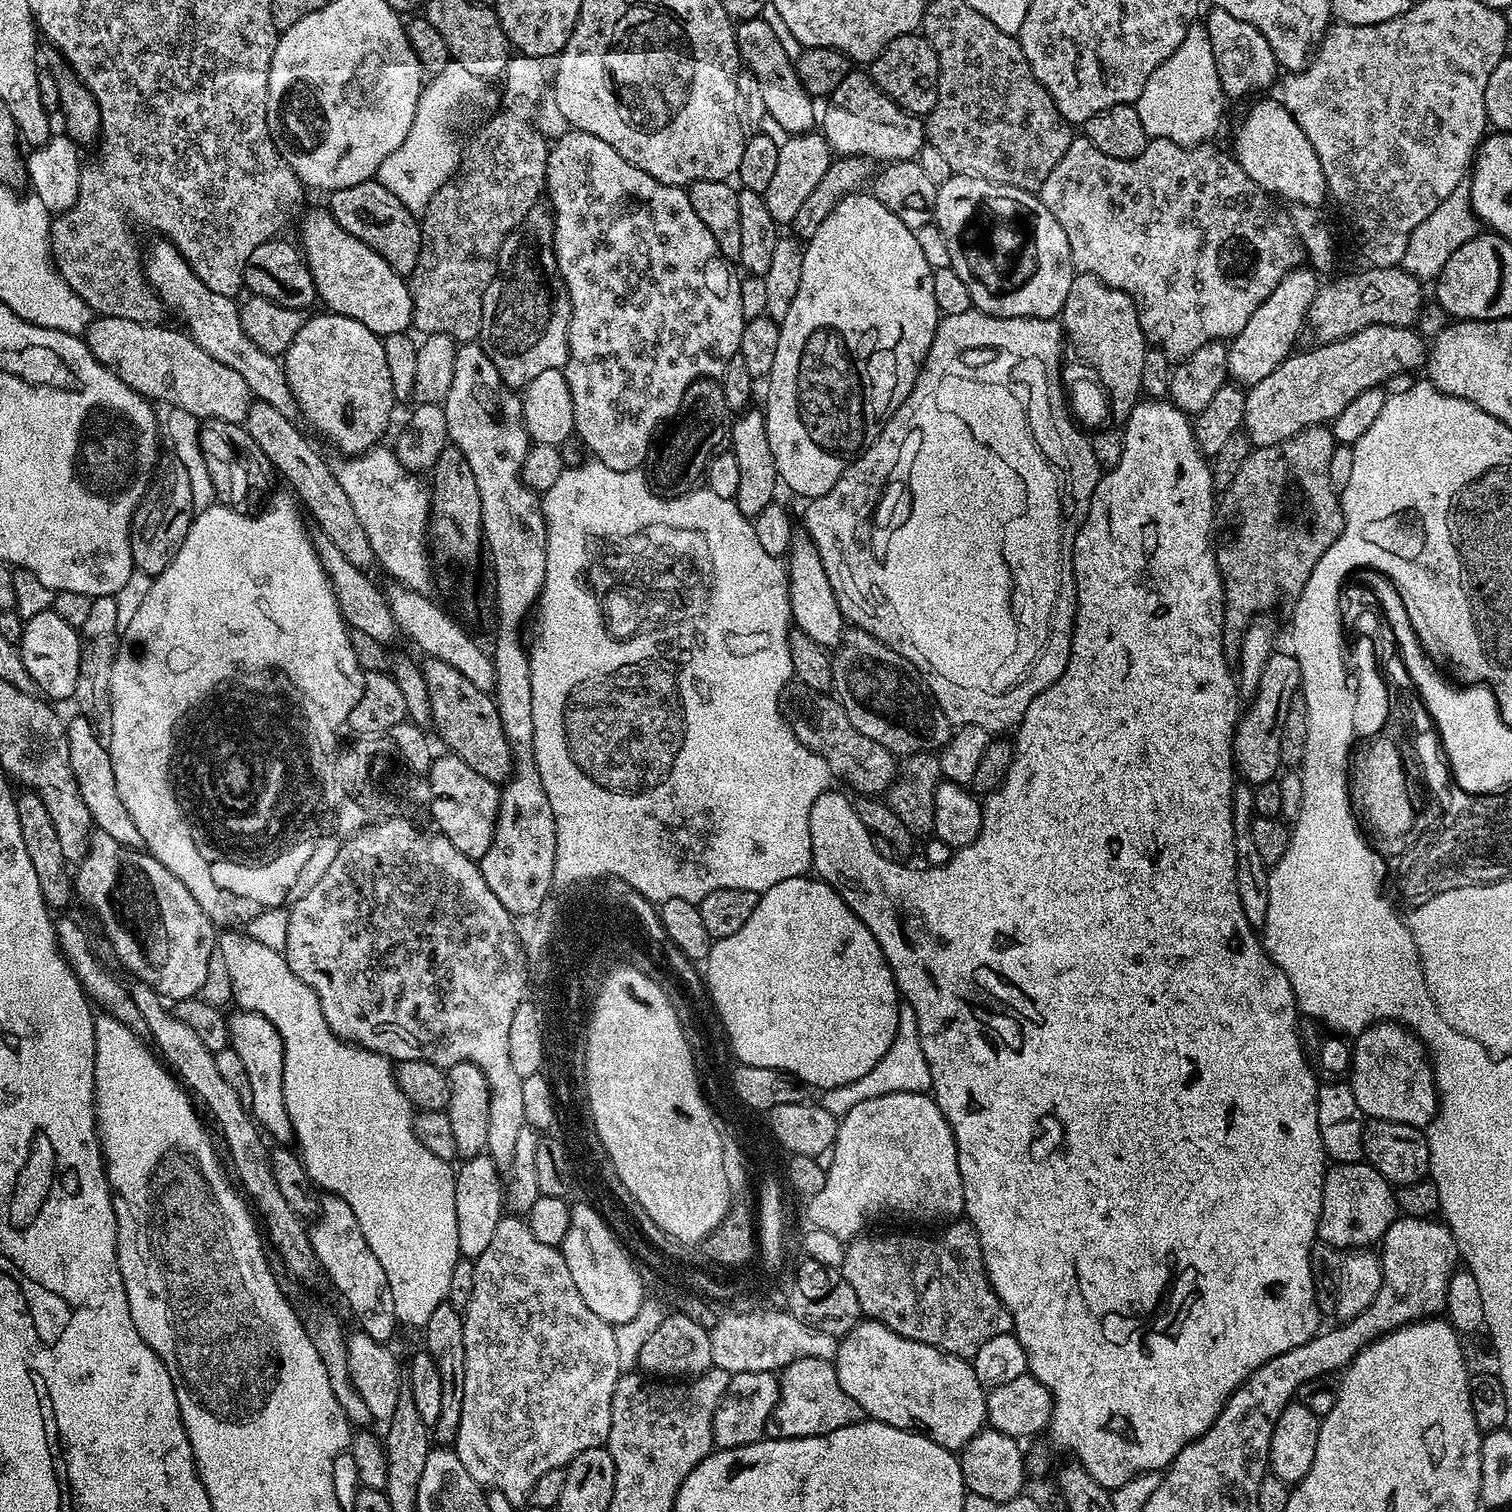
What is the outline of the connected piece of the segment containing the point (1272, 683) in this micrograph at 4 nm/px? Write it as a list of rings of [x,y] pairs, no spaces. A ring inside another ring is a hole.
[[[1273,651],[1271,658],[1262,670],[1260,685],[1256,688],[1255,696],[1251,697],[1252,704],[1243,709],[1236,725],[1236,733],[1232,739],[1232,762],[1237,773],[1240,772],[1247,783],[1255,786],[1273,779],[1281,771],[1280,735],[1282,726],[1280,720],[1286,718],[1288,703],[1300,692],[1300,667],[1291,651]]]

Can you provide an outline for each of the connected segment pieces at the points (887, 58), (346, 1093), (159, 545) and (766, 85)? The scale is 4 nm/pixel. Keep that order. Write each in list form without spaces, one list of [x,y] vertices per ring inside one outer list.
[[[923,35],[899,36],[894,38],[870,64],[870,75],[876,87],[881,88],[902,110],[913,116],[927,117],[938,102],[938,54]]]
[[[224,930],[218,936],[218,956],[224,959],[224,972],[232,979],[235,1007],[262,1013],[274,1022],[282,1038],[286,1114],[290,1114],[294,1144],[300,1161],[306,1166],[306,1174],[317,1189],[342,1198],[342,1202],[354,1210],[362,1235],[370,1250],[374,1250],[382,1270],[386,1270],[397,1321],[416,1330],[423,1329],[424,1324],[430,1322],[430,1314],[447,1301],[454,1266],[462,1259],[458,1250],[458,1214],[454,1214],[456,1174],[453,1165],[434,1158],[434,1154],[418,1142],[418,1134],[414,1134],[414,1109],[398,1086],[393,1061],[368,1048],[357,1048],[346,1040],[339,1040],[330,1030],[314,990],[290,970],[283,951],[275,952],[256,942],[247,931]]]
[[[186,490],[164,493],[156,491],[149,491],[146,499],[137,506],[136,512],[132,515],[130,530],[133,569],[153,578],[162,574],[162,570],[166,570],[170,562],[174,562],[174,554],[178,554],[188,533],[188,525],[194,519],[194,505],[189,492]]]
[[[749,18],[739,21],[736,24],[736,45],[740,51],[740,59],[746,65],[747,71],[758,78],[765,110],[770,117],[771,123],[774,122],[784,131],[784,134],[802,136],[813,131],[812,128],[818,124],[818,108],[814,105],[814,98],[802,86],[802,82],[796,73],[796,65],[782,50],[778,43],[778,38],[774,35],[774,30],[770,30],[770,22],[763,18]]]

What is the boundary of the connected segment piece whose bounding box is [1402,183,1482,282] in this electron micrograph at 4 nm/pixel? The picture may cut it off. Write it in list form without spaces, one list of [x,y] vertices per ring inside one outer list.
[[[1459,184],[1454,194],[1450,194],[1450,198],[1443,200],[1438,210],[1434,210],[1434,214],[1430,214],[1430,218],[1425,218],[1418,226],[1418,230],[1410,234],[1402,266],[1411,276],[1417,276],[1421,282],[1435,281],[1442,266],[1446,266],[1450,254],[1454,254],[1458,246],[1470,242],[1470,238],[1477,236],[1481,228],[1476,212],[1472,209],[1472,193],[1469,185]]]

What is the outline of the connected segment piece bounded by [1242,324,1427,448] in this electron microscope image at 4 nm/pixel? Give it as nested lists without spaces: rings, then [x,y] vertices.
[[[1375,324],[1364,327],[1354,335],[1342,340],[1331,340],[1328,344],[1317,343],[1309,352],[1297,351],[1288,356],[1262,382],[1251,385],[1246,392],[1246,410],[1244,411],[1243,431],[1257,448],[1274,446],[1304,428],[1314,424],[1327,425],[1336,420],[1338,414],[1346,408],[1363,390],[1381,387],[1384,381],[1400,372],[1414,370],[1425,363],[1427,347],[1423,337],[1411,327],[1394,327],[1390,324]]]

